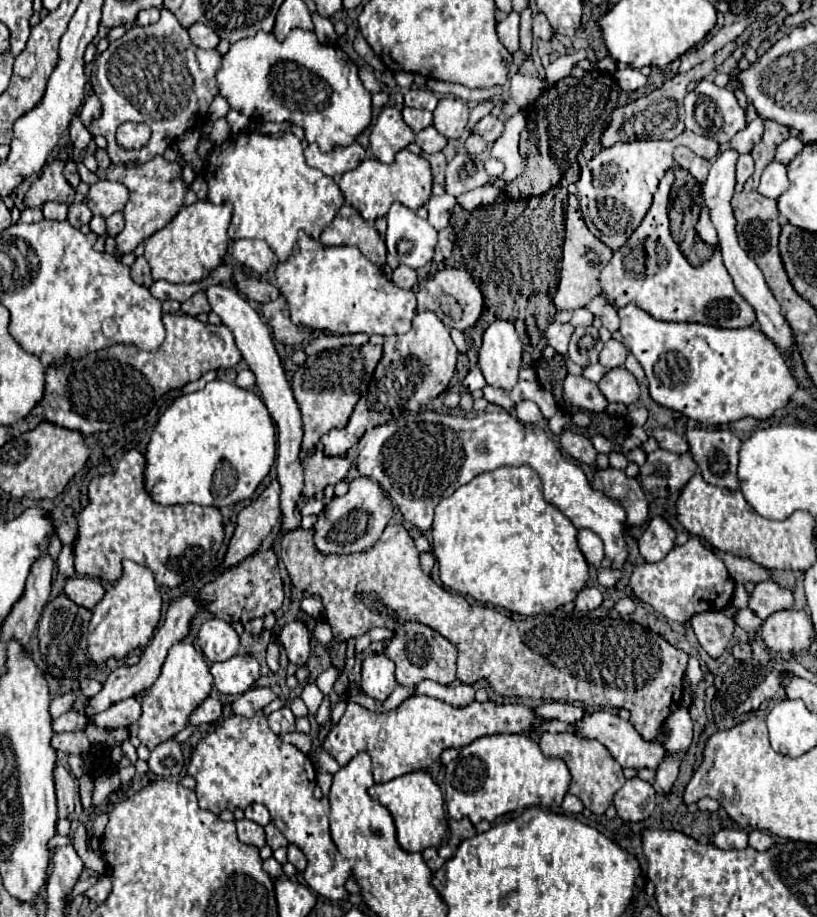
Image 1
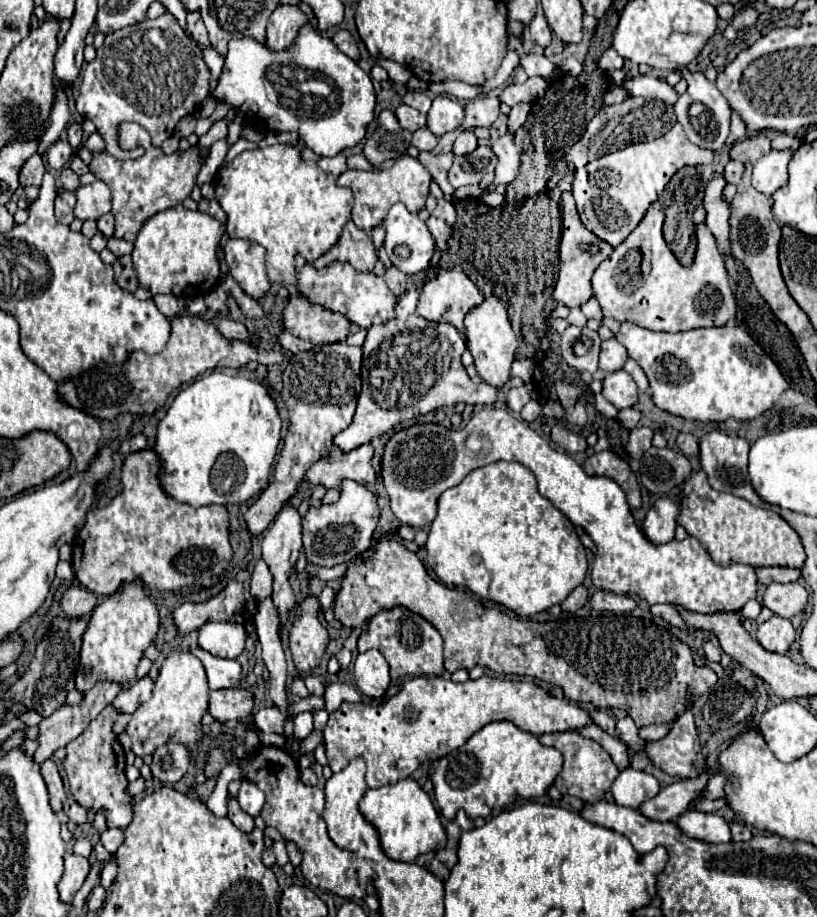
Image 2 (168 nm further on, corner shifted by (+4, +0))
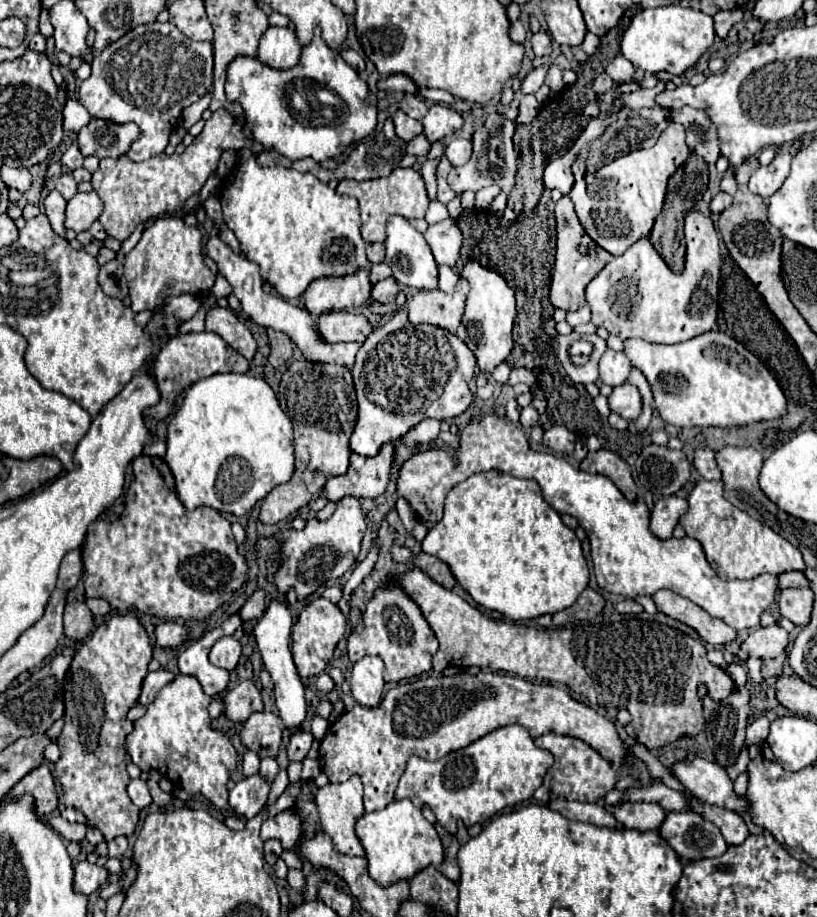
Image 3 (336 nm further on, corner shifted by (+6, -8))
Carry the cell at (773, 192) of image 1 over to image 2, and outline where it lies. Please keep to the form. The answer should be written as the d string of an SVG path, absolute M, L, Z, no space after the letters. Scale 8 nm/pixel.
M793 149L769 151L753 167L753 187L765 195L773 195L779 187L787 183L787 165L791 161Z

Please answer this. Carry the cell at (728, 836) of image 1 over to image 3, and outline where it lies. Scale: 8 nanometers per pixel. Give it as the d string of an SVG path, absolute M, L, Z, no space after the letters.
M671 811L659 833L681 859L719 857L727 851L721 831L693 811Z

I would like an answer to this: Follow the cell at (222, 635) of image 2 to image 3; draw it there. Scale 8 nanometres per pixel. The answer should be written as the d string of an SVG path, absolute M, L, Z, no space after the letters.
M227 635L227 637L221 637L213 647L211 647L211 653L209 653L209 661L217 667L223 667L227 671L233 671L239 663L239 657L241 657L241 643Z

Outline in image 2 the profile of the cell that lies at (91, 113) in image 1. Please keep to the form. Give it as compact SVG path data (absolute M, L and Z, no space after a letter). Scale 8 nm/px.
M75 121L75 123L71 123L71 127L67 129L67 141L69 141L69 145L71 145L71 149L73 151L77 151L79 147L81 147L81 139L83 139L83 129L81 129L81 123L79 121Z

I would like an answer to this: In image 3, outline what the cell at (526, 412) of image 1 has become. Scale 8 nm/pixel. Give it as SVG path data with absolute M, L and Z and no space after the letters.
M525 407L521 411L521 425L523 425L523 429L529 429L529 427L537 425L537 421L539 421L539 413L537 413L535 407Z

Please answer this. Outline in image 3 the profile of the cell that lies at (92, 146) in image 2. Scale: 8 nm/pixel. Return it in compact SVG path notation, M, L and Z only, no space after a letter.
M91 119L91 123L79 131L79 149L85 157L121 157L139 135L135 123L115 125L111 121Z

